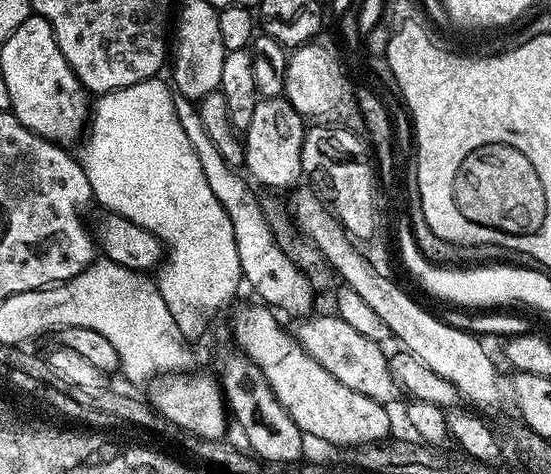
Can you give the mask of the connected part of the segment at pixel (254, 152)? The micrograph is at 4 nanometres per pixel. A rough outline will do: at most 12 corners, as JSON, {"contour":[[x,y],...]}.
{"contour":[[283,96],[260,98],[245,130],[246,175],[294,189],[307,130]]}

